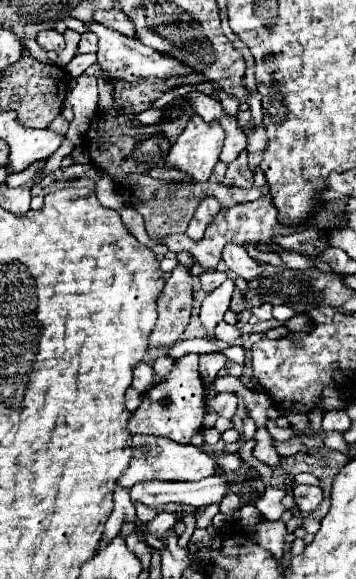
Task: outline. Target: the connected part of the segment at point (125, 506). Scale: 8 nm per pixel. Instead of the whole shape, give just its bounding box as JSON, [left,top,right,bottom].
[96,487,136,551]

